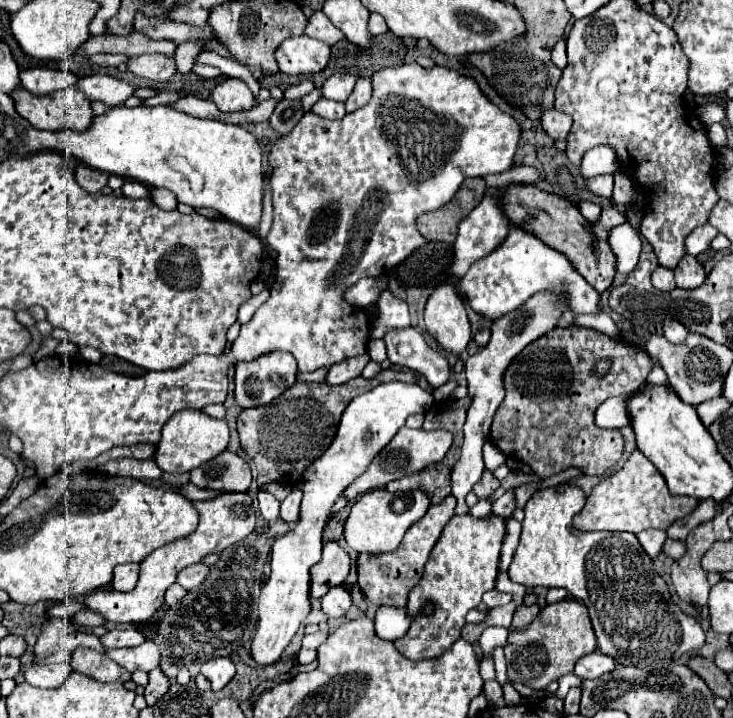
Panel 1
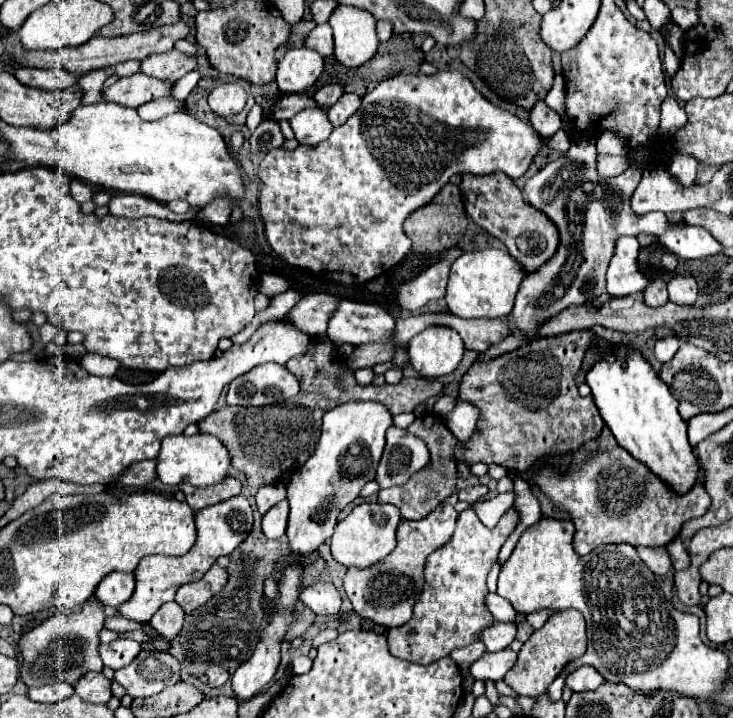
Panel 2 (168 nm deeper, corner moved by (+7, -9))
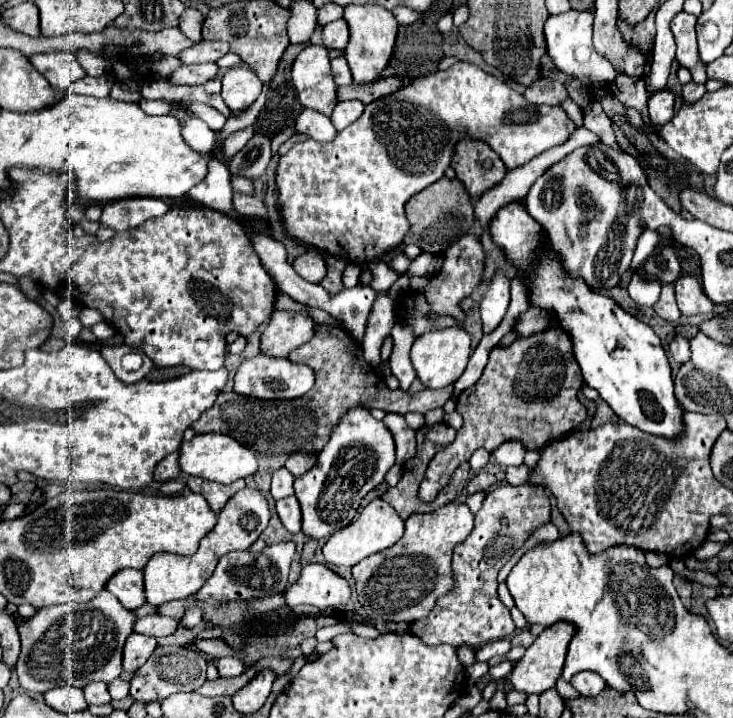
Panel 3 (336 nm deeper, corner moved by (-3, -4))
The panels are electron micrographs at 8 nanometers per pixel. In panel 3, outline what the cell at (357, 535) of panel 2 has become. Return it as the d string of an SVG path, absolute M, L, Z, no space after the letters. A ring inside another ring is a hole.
M378 498L378 500L370 502L354 522L350 522L346 528L334 532L328 538L328 542L324 544L322 552L324 552L324 558L328 564L354 566L360 560L368 558L370 554L376 554L376 552L382 552L382 550L394 546L402 538L402 534L404 534L404 520L388 506L388 502Z

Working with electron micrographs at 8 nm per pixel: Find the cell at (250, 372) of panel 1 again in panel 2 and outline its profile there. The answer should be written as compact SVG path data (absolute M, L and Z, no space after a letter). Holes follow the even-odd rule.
M264 363L236 377L228 385L228 405L262 407L294 397L300 391L298 379L278 363Z

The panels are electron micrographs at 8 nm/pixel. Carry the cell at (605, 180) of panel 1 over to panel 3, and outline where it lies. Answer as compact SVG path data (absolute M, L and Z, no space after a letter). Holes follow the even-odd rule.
M592 102L590 106L584 108L584 128L596 132L606 146L612 146L612 148L620 150L620 146L616 144L614 130L610 126L610 118L602 110L602 104L600 102Z

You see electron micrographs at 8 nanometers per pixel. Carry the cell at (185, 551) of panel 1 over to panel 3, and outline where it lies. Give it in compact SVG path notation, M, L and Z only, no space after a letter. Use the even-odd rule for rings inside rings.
M242 488L236 492L228 504L222 508L218 514L218 524L210 534L206 534L196 550L196 554L190 556L176 556L176 554L154 554L150 562L144 568L144 586L146 586L146 602L160 606L168 600L178 600L178 598L188 598L196 594L204 582L212 576L218 560L232 552L232 550L246 550L250 548L258 536L264 532L270 520L270 510L264 494L260 490L252 488Z

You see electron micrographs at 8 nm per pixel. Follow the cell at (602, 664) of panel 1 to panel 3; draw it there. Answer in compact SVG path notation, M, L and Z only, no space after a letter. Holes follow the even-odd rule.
M578 672L574 674L570 684L576 688L580 696L596 696L602 692L602 688L606 688L604 680L594 672Z

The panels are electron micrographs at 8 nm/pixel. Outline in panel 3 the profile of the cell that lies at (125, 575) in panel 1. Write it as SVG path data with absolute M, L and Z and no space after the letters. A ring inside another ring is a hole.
M120 570L114 578L110 578L106 590L112 592L126 610L136 610L146 602L142 570Z

